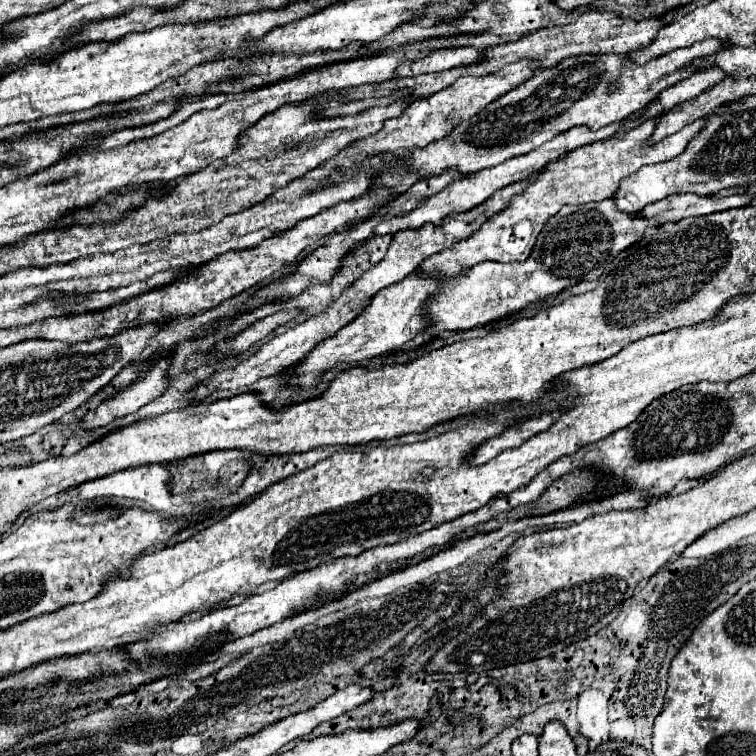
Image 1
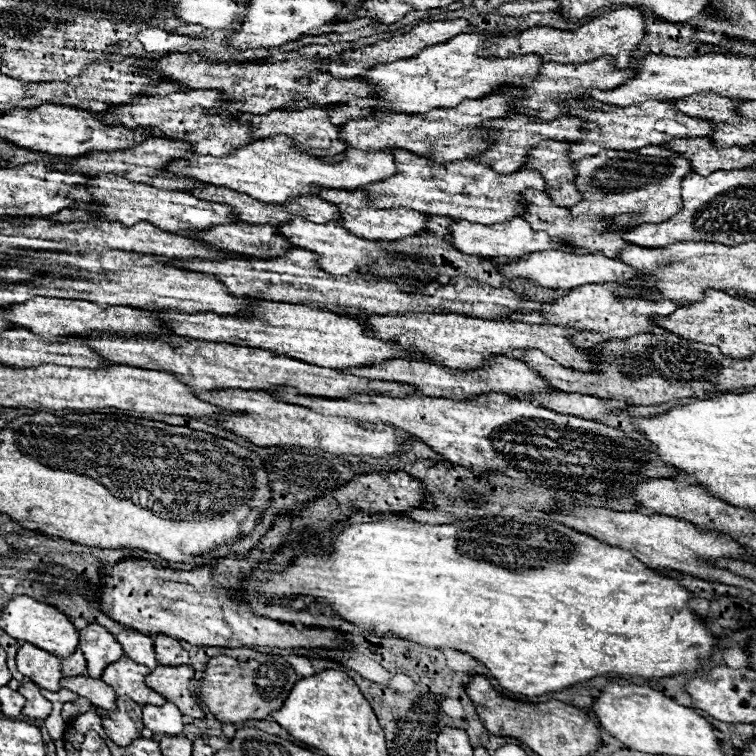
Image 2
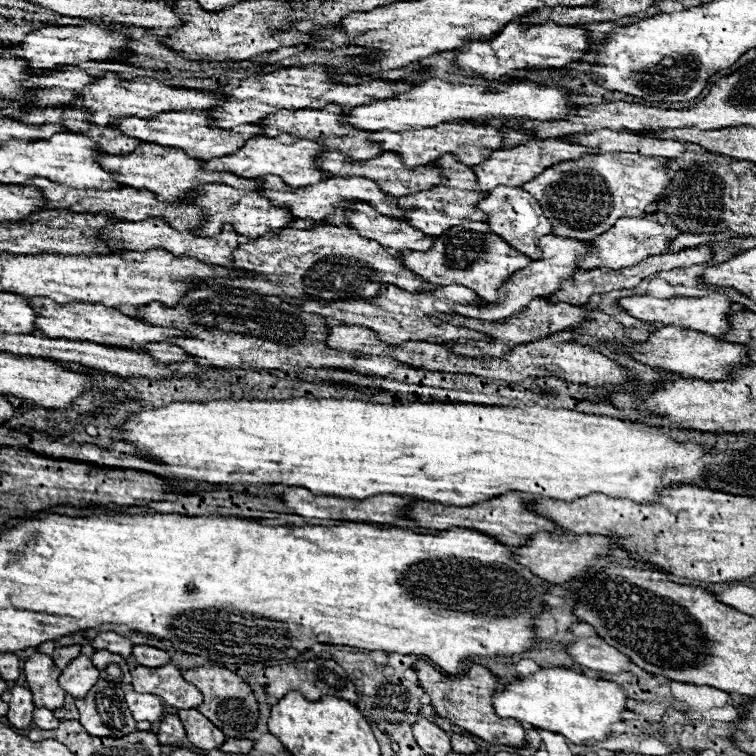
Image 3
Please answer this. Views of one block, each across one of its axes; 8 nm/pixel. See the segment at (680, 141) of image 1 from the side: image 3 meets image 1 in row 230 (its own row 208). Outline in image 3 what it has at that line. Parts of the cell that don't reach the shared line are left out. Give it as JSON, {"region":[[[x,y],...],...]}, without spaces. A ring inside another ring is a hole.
{"region":[[[498,186],[488,192],[488,196],[478,202],[478,208],[486,214],[486,224],[490,224],[490,230],[496,236],[502,236],[506,244],[512,248],[518,248],[524,256],[532,256],[532,260],[538,260],[542,252],[538,250],[538,240],[552,232],[552,224],[548,218],[542,216],[542,208],[534,198],[528,198],[528,192],[522,188],[510,188],[510,186]]]}

